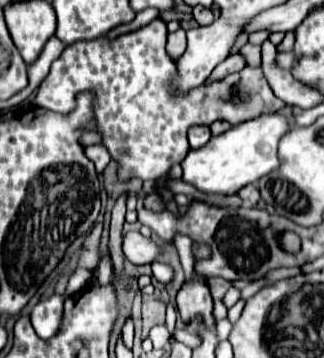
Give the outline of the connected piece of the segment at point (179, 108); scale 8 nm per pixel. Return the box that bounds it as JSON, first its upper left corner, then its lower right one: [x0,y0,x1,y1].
[34,19,282,181]

